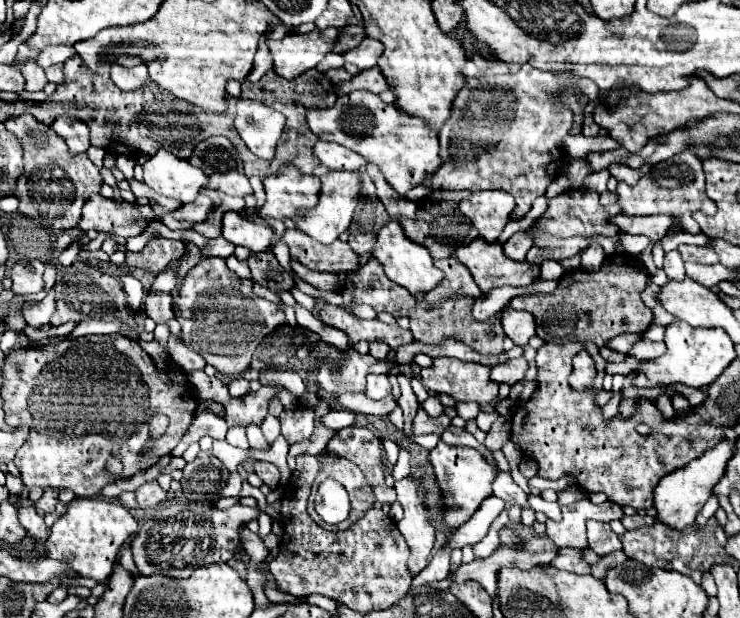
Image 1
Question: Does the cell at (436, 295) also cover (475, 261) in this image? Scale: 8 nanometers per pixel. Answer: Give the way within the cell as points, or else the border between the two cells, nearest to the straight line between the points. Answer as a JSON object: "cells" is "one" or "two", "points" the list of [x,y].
{"cells":"two","points":[[454,255],[459,262],[465,264],[471,271],[471,276],[475,279],[482,293]]}

